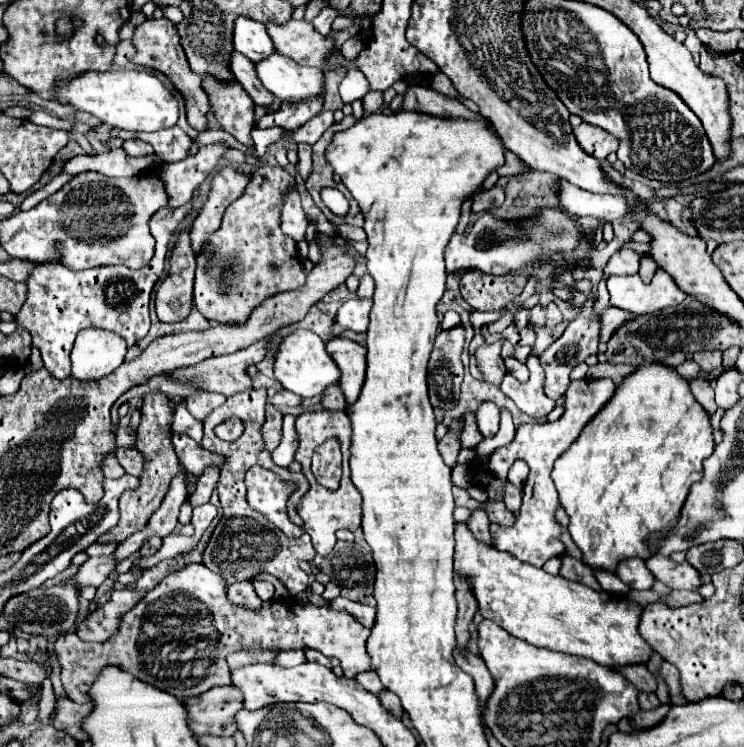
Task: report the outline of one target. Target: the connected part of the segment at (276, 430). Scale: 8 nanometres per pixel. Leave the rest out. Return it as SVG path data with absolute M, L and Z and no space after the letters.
M272 405L266 407L266 423L264 423L262 437L268 445L272 445L272 441L276 441L276 447L280 445L280 439L282 439L282 413L276 411Z

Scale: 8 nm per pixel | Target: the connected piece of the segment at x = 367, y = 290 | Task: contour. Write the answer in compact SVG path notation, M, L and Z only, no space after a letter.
M364 275L362 279L360 279L360 287L358 287L358 297L364 299L372 298L374 293L374 281L372 281L372 277L370 275Z

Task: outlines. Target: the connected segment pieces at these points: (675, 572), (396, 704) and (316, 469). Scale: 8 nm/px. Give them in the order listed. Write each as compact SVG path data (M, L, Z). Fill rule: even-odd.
M654 555L645 562L650 573L670 589L692 591L700 587L698 571L690 563L674 563L670 557Z
M382 691L382 693L380 693L380 703L382 703L382 707L384 707L384 709L388 709L394 717L402 719L404 711L402 711L400 699L398 699L394 693L390 693L390 691Z
M328 439L312 455L312 473L316 481L328 489L336 489L342 469L340 469L340 445L336 439Z

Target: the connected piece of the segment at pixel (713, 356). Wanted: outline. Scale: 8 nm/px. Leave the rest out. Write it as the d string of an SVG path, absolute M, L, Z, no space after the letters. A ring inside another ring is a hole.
M696 351L694 361L702 367L704 373L712 373L722 365L722 353L720 351Z

